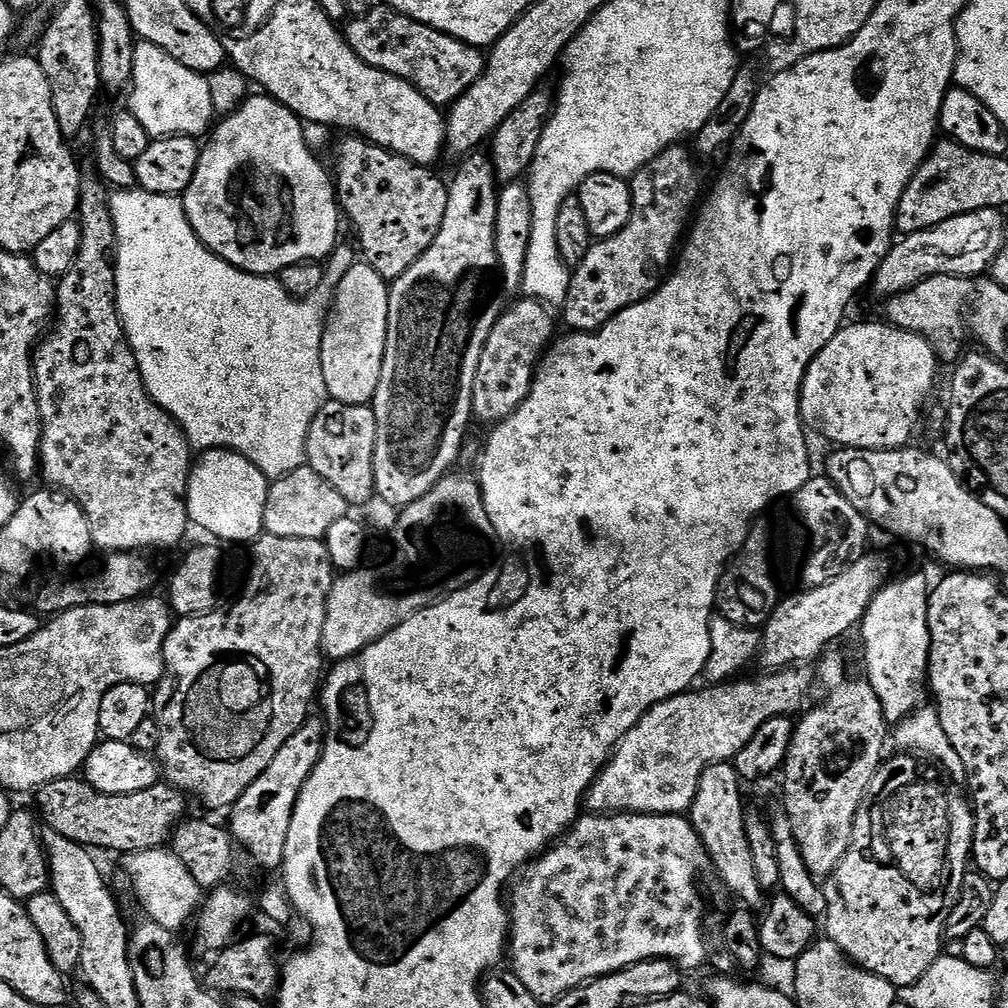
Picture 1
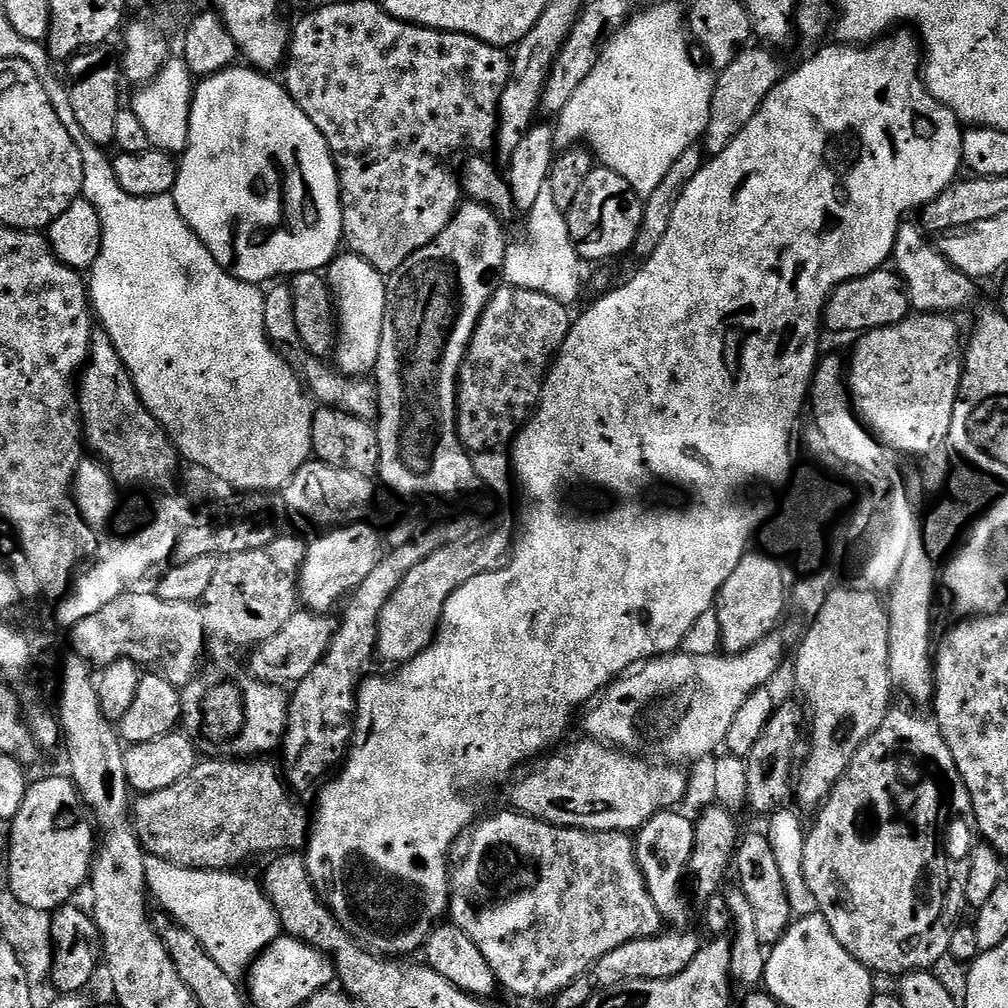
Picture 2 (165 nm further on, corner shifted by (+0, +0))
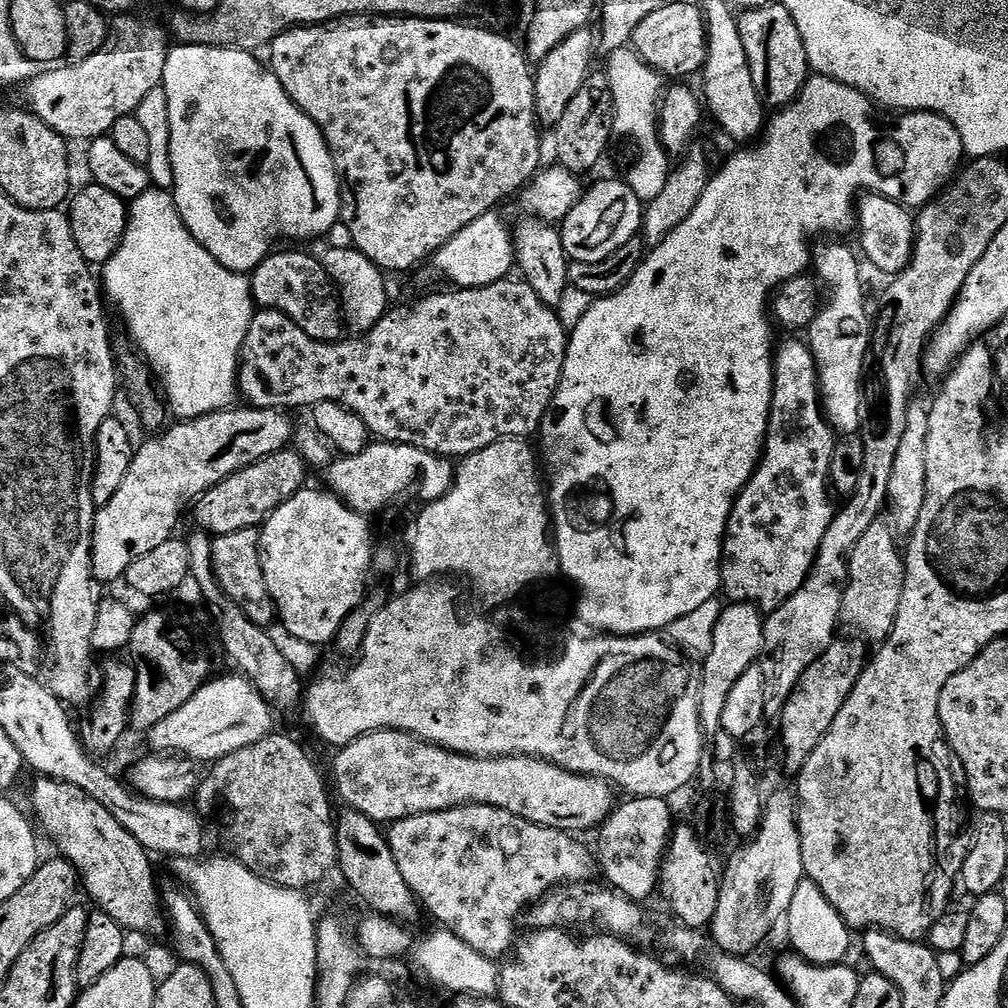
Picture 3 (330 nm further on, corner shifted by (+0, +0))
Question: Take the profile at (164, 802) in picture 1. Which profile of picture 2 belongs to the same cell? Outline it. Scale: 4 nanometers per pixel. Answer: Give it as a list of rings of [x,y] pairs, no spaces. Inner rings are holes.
[[[204,758],[174,786],[154,790],[135,797],[130,808],[132,824],[140,847],[150,856],[157,856],[183,868],[214,872],[232,870],[251,856],[280,854],[285,850],[300,850],[307,845],[310,820],[300,813],[292,801],[293,793],[286,787],[281,769],[268,758]]]

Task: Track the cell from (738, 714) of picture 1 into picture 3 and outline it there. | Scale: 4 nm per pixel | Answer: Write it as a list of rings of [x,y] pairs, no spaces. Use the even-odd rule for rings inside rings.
[[[371,732],[343,745],[337,752],[340,753],[332,764],[332,776],[336,779],[335,795],[340,795],[351,811],[366,814],[366,818],[381,826],[418,814],[450,810],[463,804],[489,804],[538,826],[584,834],[580,832],[587,828],[599,829],[614,809],[614,788],[607,780],[567,772],[548,760],[539,760],[537,756],[467,756],[440,748],[437,744],[427,744],[409,732]]]

